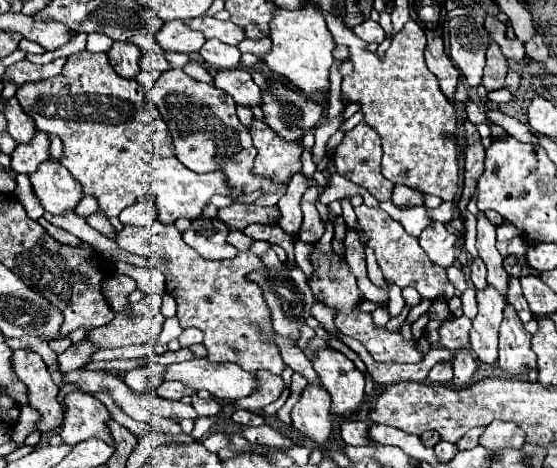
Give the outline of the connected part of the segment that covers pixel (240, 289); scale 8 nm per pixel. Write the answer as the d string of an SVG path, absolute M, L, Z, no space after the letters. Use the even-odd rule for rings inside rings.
M160 221L146 227L124 225L124 229L116 233L114 241L130 253L146 257L152 267L164 273L166 291L178 303L176 317L180 327L196 327L206 335L202 345L208 349L208 361L236 363L248 373L266 369L274 375L282 375L286 365L280 357L280 349L272 343L272 315L268 313L260 287L256 287L254 281L248 281L248 273L264 269L260 257L246 251L238 253L234 259L208 261L184 243L182 233L174 225L164 225Z

